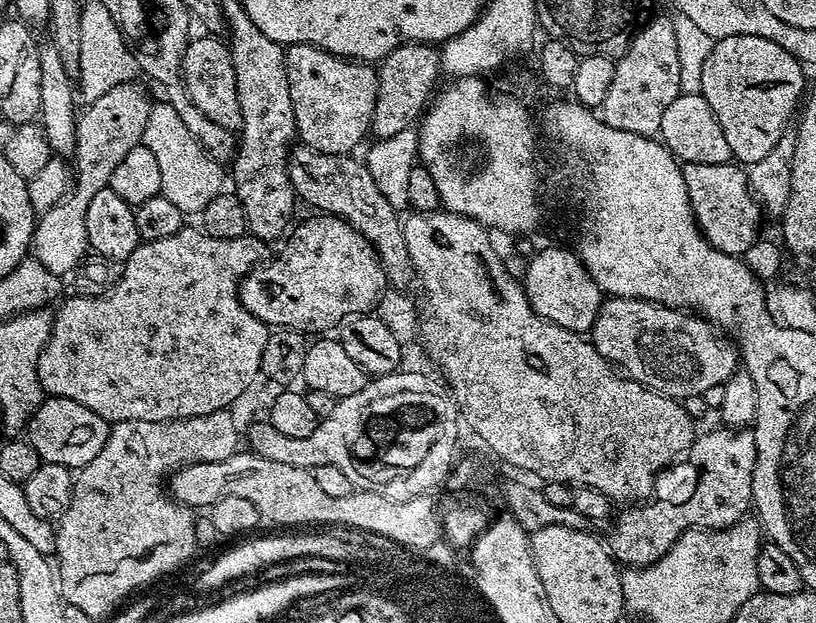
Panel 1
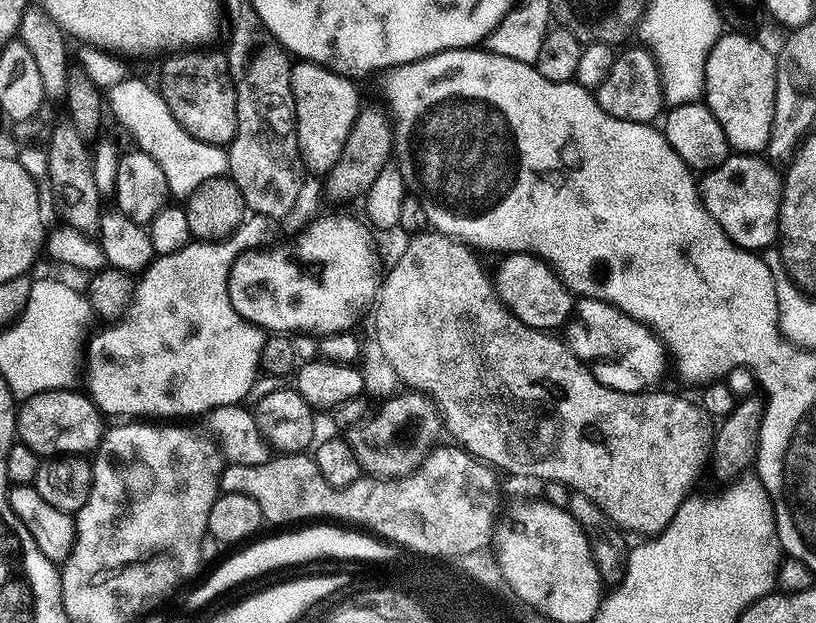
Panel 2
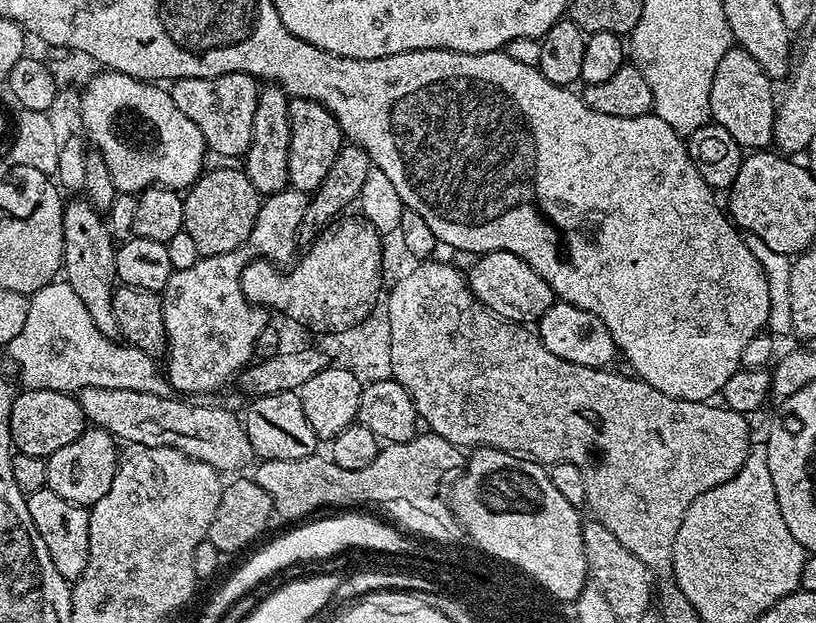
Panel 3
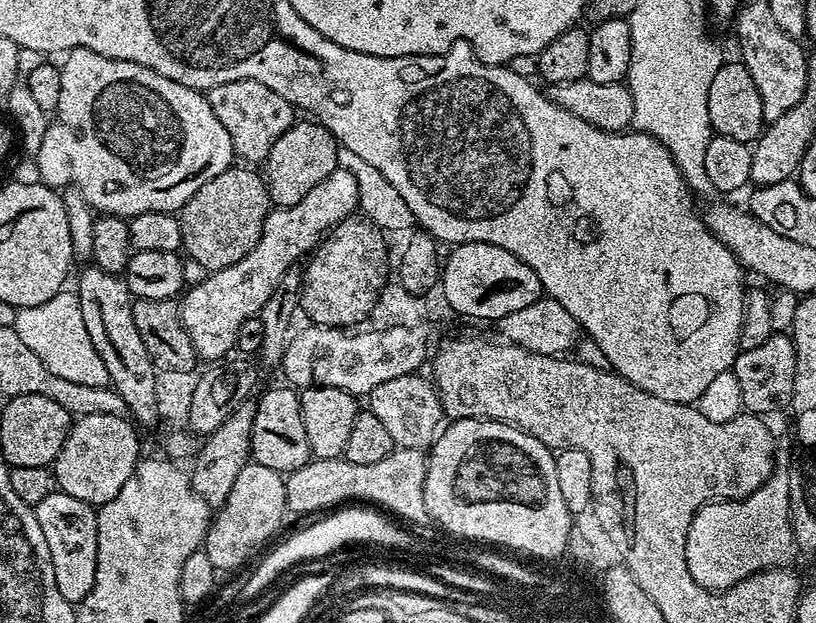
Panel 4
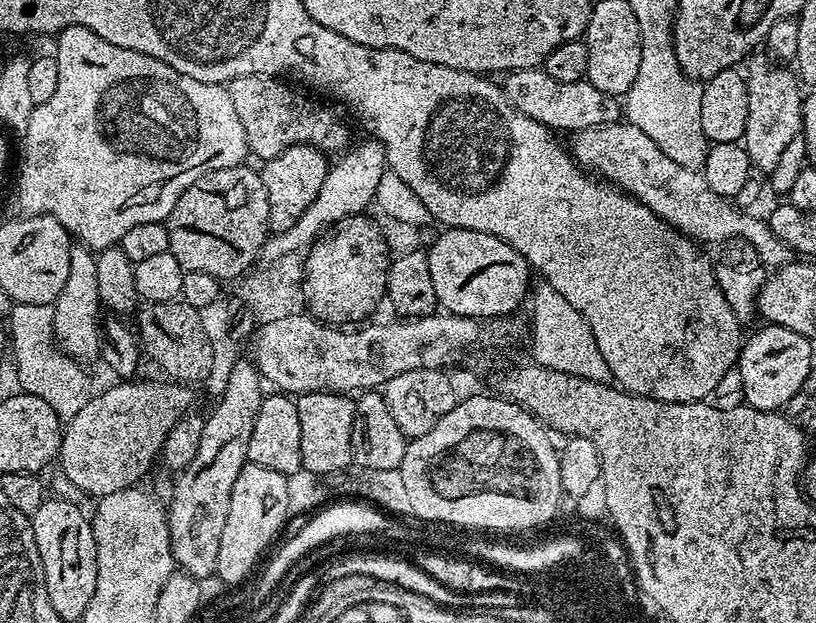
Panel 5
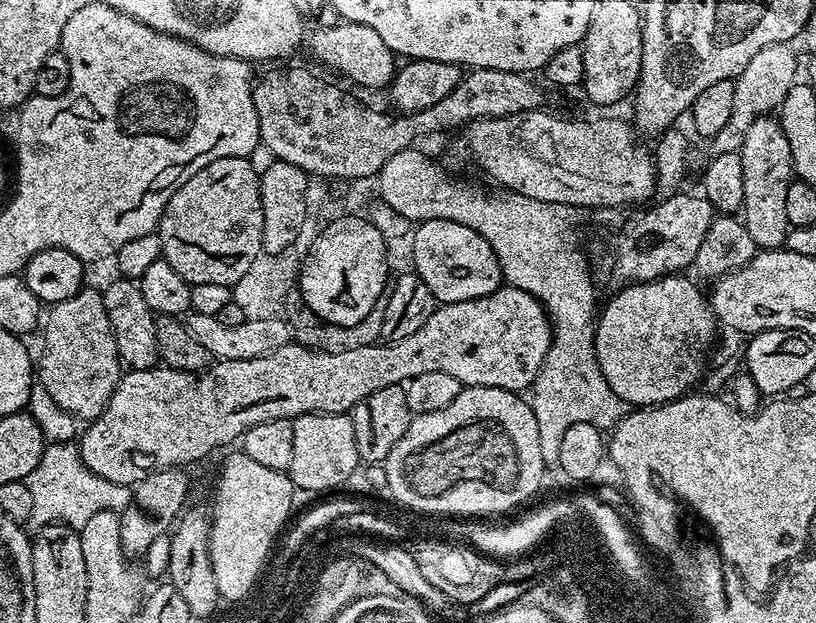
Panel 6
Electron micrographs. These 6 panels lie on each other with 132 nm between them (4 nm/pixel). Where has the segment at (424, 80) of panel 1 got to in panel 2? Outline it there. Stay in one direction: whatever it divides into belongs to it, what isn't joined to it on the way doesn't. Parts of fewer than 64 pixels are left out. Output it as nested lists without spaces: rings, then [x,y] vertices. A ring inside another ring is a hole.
[[[361,107],[359,114],[354,118],[354,126],[350,126],[350,135],[346,137],[346,146],[342,146],[338,162],[334,162],[332,169],[323,177],[324,188],[334,203],[359,201],[364,193],[370,190],[370,186],[374,186],[374,178],[378,178],[378,174],[382,174],[382,170],[389,167],[394,156],[392,125],[389,117],[381,112],[376,108]]]

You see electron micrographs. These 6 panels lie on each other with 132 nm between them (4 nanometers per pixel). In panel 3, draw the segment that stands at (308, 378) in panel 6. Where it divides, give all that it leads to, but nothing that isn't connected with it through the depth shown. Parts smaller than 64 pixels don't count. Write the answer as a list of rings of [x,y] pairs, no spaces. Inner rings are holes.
[[[85,427],[84,432],[70,446],[62,446],[54,455],[47,457],[48,482],[46,487],[54,490],[66,502],[74,502],[81,506],[91,506],[110,490],[110,482],[114,482],[116,461],[118,459],[118,441],[106,430]]]

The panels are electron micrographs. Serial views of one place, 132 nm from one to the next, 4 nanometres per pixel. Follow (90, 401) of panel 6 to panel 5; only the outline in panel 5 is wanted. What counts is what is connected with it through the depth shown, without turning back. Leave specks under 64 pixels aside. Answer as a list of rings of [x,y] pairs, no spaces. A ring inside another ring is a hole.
[[[73,243],[70,250],[70,274],[62,294],[58,294],[54,310],[54,334],[56,344],[71,360],[89,362],[102,352],[102,305],[98,298],[98,266],[96,252],[85,244]]]

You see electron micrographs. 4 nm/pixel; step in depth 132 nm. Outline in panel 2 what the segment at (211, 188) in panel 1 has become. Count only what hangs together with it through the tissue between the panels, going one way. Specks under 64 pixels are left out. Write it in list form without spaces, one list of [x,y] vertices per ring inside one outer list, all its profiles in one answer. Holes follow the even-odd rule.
[[[126,76],[122,82],[106,90],[106,106],[109,113],[132,134],[141,151],[150,154],[162,166],[171,195],[186,198],[202,182],[227,175],[229,158],[227,151],[210,142],[200,140],[185,125],[180,124],[169,112],[163,95],[140,78]]]

